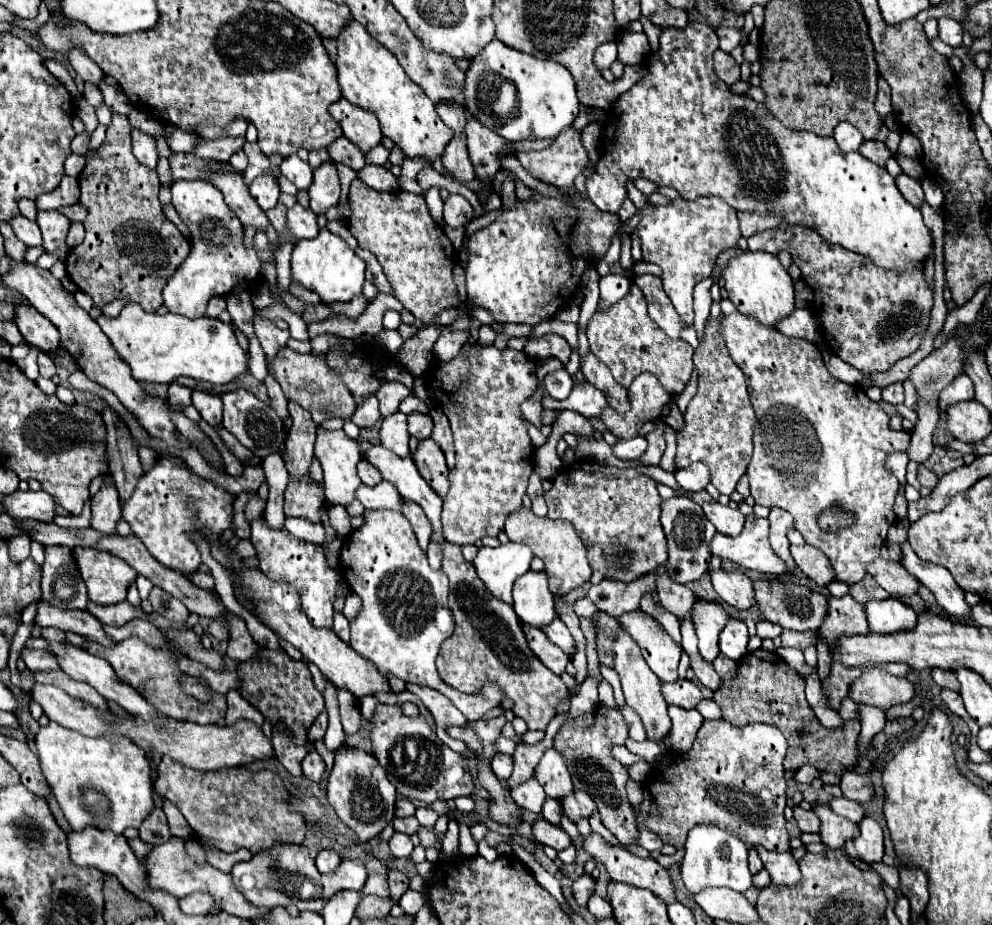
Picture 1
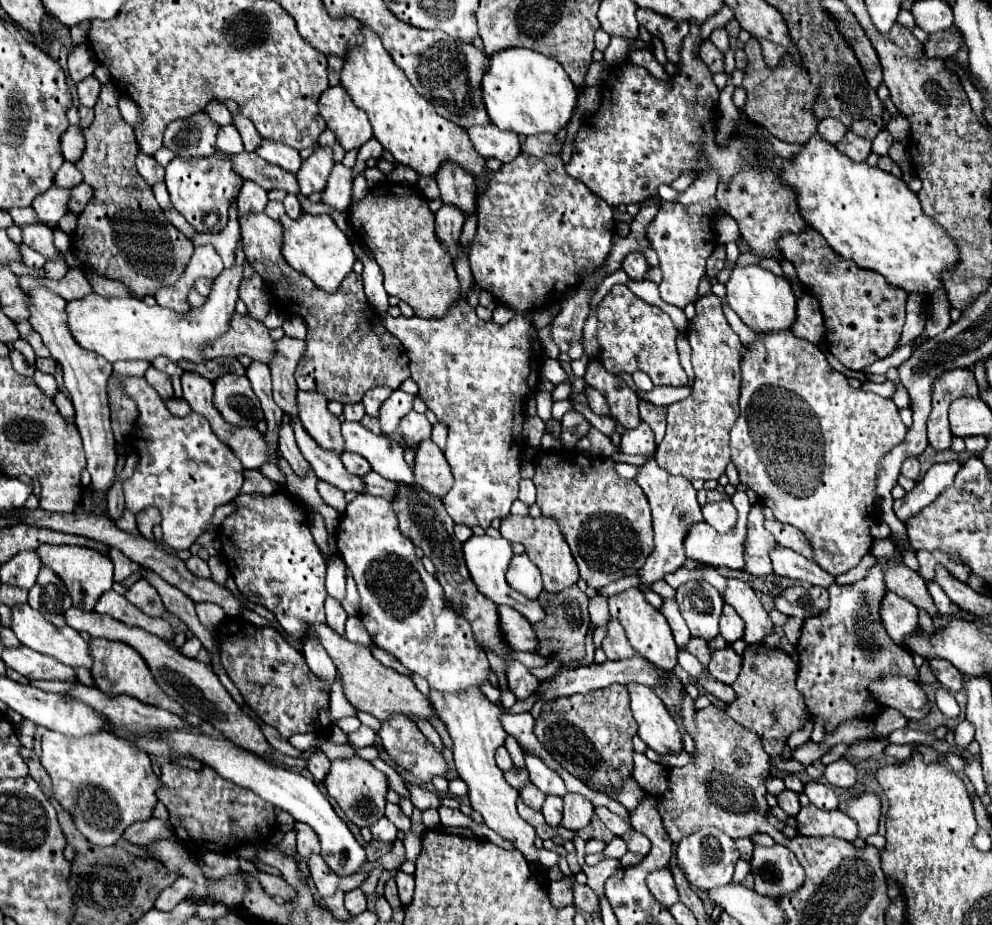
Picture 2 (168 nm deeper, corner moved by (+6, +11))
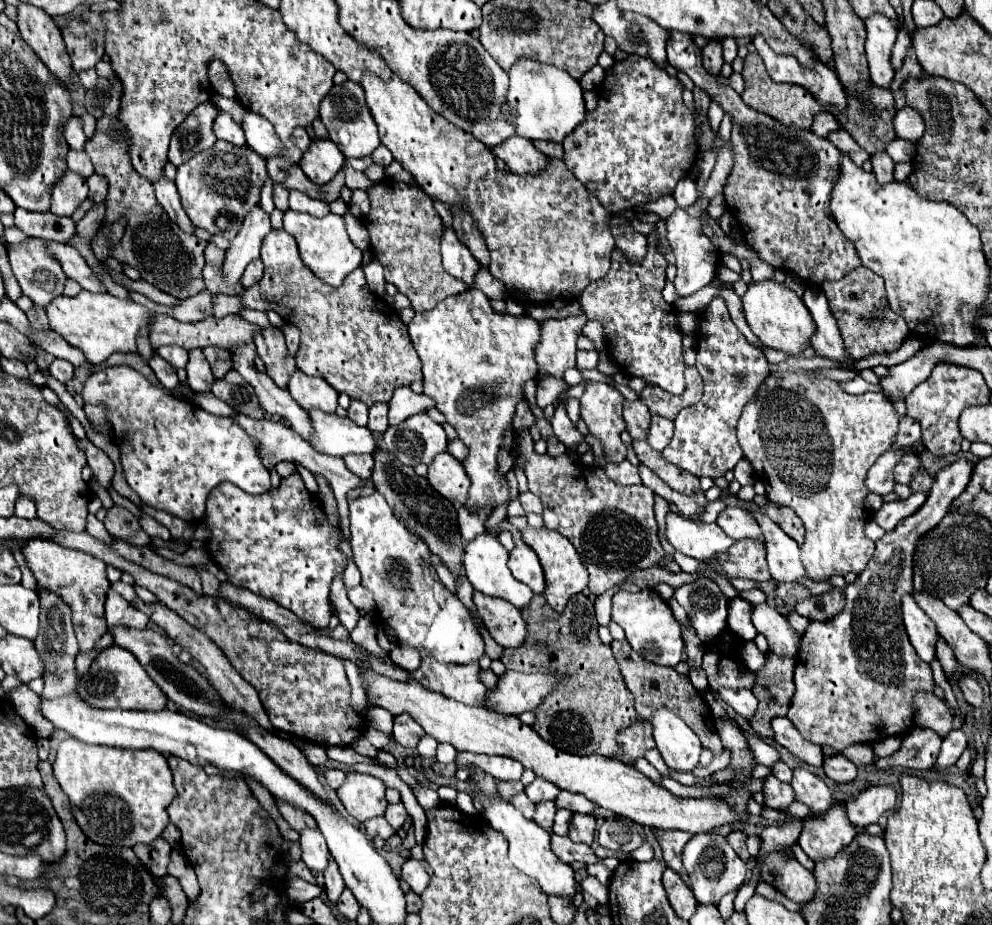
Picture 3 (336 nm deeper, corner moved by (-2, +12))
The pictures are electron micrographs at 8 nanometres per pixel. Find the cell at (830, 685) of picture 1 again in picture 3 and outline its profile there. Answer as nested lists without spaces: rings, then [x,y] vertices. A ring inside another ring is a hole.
[[[958,460],[942,468],[924,506],[904,518],[892,532],[876,542],[876,552],[856,582],[844,588],[844,610],[826,622],[810,622],[802,634],[794,672],[796,694],[788,720],[802,736],[818,746],[844,750],[862,740],[880,740],[904,734],[914,726],[912,696],[916,690],[934,688],[930,666],[916,656],[902,624],[900,598],[912,592],[912,556],[918,540],[934,530],[948,514],[948,506],[964,492],[972,464]]]

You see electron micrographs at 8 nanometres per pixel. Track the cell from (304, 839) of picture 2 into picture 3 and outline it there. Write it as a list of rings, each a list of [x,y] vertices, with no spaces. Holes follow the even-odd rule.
[[[276,800],[276,804],[278,804],[280,814],[284,816],[284,820],[286,820],[296,832],[302,832],[304,828],[314,828],[314,826],[316,826],[316,822],[314,822],[304,810],[300,810],[300,808],[292,806],[292,804],[286,804],[286,802],[282,802],[282,800]]]

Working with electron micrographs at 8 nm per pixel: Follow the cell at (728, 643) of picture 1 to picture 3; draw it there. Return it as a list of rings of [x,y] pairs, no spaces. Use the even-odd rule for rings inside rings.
[[[742,598],[730,600],[730,614],[728,614],[728,626],[732,632],[736,632],[742,640],[754,640],[756,638],[756,628],[752,626],[750,620],[752,604]]]

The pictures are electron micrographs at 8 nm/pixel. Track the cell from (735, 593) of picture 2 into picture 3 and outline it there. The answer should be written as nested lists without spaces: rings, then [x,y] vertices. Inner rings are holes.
[[[752,604],[752,622],[754,628],[766,636],[770,652],[796,656],[800,636],[796,636],[792,626],[776,608],[770,608],[770,604]]]

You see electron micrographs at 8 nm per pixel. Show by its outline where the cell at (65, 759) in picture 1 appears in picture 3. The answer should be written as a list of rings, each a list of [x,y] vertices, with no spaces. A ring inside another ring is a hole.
[[[66,738],[56,752],[54,776],[70,798],[78,826],[92,842],[104,846],[152,844],[168,824],[166,808],[176,796],[176,788],[166,758],[156,750],[90,746]]]

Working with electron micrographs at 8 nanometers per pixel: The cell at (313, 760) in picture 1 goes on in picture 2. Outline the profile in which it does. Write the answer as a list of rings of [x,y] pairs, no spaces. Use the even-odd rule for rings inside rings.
[[[314,749],[314,755],[308,757],[308,771],[314,775],[316,781],[324,781],[328,769],[330,769],[330,759],[320,749]]]

